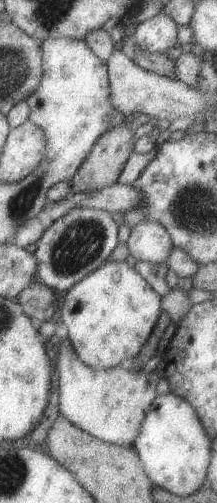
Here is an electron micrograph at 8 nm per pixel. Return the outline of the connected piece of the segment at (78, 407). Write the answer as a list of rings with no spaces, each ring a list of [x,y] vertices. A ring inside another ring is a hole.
[[[63,340],[55,357],[54,370],[58,373],[58,411],[77,425],[81,431],[89,433],[101,441],[117,445],[131,446],[139,433],[141,422],[150,403],[155,399],[155,384],[158,378],[154,371],[145,374],[140,371],[129,371],[126,364],[109,369],[91,369]]]

